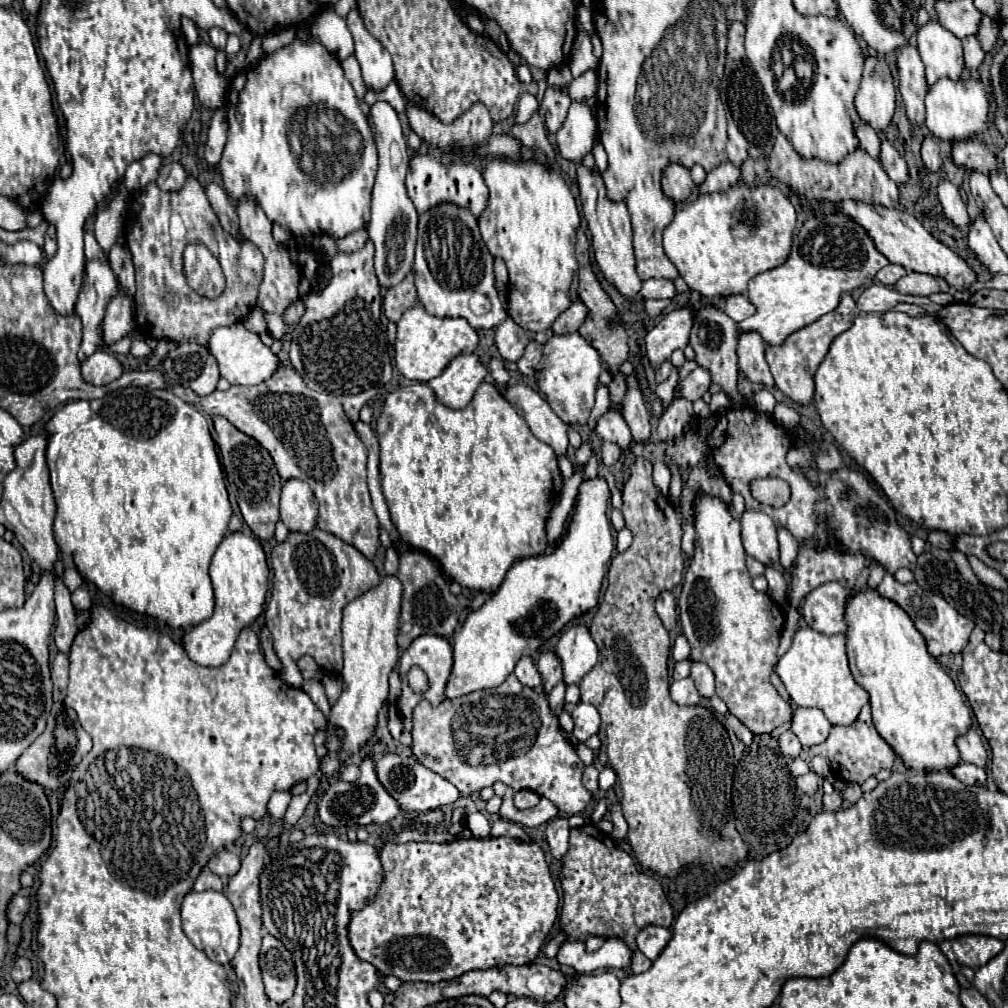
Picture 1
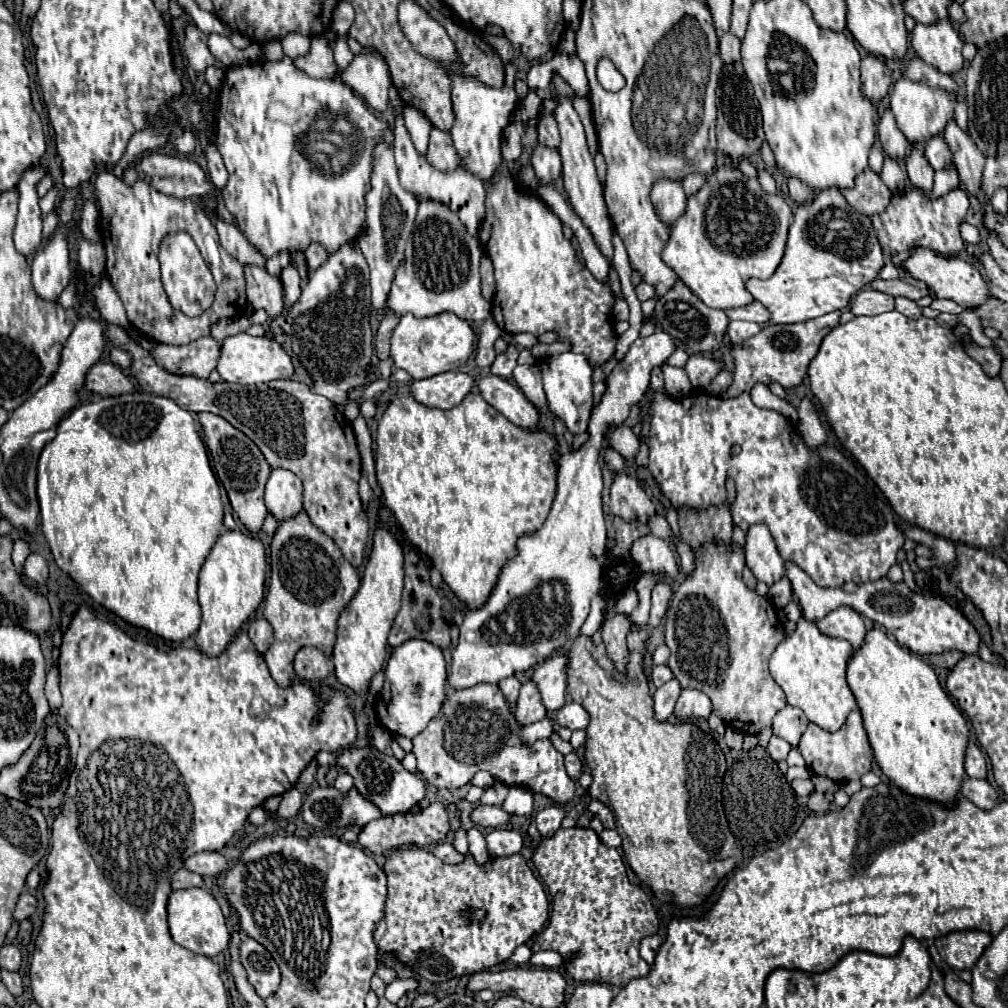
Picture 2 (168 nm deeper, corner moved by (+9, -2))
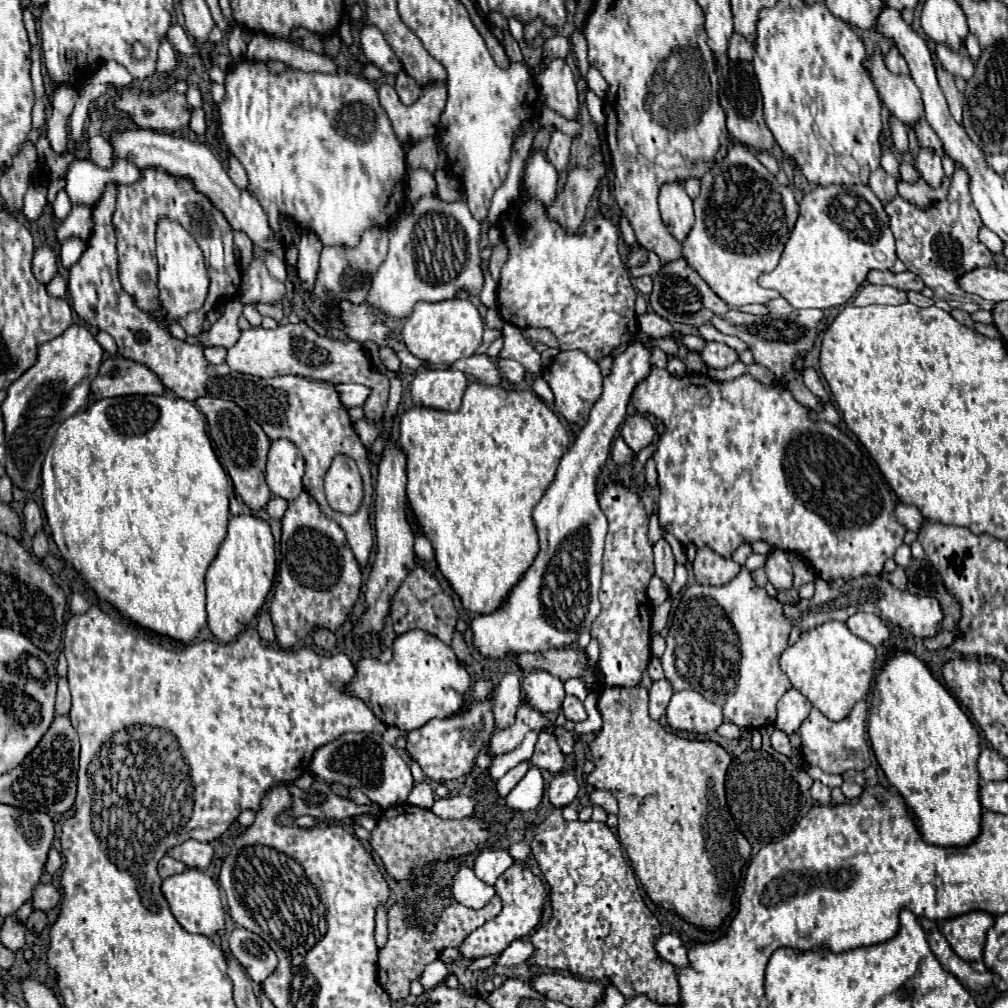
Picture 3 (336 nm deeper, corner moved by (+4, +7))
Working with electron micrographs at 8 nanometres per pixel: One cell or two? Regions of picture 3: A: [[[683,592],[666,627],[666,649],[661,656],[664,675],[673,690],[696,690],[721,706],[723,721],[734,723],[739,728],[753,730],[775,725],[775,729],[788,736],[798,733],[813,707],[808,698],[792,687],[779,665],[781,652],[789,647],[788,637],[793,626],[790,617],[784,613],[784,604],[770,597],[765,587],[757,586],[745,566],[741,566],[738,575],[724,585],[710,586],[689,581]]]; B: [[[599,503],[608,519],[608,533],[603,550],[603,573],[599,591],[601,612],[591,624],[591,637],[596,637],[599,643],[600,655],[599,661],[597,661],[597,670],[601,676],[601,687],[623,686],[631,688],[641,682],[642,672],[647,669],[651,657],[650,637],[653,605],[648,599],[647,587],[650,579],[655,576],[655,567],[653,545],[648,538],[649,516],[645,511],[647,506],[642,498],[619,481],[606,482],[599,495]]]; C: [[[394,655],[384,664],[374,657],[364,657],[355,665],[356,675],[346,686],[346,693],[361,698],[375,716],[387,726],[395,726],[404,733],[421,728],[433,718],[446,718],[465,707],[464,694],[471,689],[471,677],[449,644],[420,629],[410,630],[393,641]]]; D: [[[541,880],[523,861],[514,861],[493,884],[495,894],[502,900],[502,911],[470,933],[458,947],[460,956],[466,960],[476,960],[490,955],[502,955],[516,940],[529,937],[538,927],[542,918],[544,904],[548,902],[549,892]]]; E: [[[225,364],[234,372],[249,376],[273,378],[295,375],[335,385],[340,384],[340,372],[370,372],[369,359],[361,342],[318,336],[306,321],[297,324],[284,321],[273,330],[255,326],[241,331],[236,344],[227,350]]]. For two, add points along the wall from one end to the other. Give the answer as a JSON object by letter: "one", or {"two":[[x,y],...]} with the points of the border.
{"A":{"two":[[792,687],[776,703],[775,724]]},"B":"one","C":"one","D":"one","E":"one"}

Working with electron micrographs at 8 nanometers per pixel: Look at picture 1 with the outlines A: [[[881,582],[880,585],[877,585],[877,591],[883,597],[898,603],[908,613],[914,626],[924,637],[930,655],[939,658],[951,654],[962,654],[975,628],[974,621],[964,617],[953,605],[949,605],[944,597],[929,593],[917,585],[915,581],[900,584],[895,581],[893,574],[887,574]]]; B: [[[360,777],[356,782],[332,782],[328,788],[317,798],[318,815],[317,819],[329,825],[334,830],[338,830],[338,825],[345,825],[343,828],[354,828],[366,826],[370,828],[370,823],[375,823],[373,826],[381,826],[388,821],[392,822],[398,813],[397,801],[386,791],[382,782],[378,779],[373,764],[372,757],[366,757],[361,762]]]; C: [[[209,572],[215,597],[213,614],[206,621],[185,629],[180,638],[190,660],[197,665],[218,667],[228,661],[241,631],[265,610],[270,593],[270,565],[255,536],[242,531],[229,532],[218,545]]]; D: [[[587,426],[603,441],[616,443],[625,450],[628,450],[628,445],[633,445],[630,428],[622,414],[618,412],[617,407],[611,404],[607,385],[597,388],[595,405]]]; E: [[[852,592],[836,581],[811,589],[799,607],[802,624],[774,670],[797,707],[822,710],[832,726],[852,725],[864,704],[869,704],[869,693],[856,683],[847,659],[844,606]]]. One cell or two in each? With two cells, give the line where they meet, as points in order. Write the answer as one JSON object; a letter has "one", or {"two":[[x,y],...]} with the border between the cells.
{"A":"one","B":"one","C":"one","D":{"two":[[611,404],[595,421],[593,430]]},"E":{"two":[[802,623],[804,622],[824,634],[844,634]]}}

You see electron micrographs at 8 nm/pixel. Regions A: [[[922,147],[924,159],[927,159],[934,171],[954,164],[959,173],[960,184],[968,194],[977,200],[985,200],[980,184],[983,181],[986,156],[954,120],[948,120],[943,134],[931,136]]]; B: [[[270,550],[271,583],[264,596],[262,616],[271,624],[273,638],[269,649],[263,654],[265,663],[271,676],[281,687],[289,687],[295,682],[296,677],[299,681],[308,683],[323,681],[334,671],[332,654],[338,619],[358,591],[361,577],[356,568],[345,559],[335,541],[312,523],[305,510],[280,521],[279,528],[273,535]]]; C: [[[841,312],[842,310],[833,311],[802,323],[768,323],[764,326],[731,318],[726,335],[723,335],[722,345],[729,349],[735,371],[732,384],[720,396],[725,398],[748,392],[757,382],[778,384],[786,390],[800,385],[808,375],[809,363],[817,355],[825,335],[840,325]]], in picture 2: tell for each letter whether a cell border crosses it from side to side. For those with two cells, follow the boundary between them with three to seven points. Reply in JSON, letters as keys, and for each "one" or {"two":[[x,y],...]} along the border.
{"A":{"two":[[942,134],[942,139],[950,151],[953,163]]},"B":{"two":[[331,655],[326,654],[316,646],[303,646],[295,654],[293,664],[295,677]]},"C":{"two":[[762,326],[755,334],[745,338],[738,344],[732,344],[727,333]]}}

